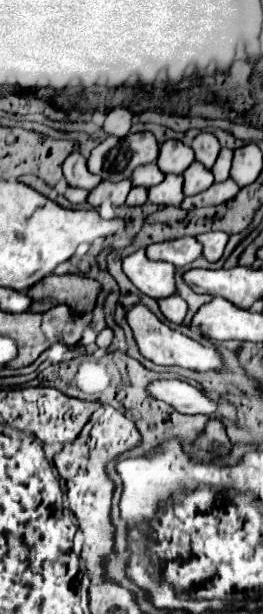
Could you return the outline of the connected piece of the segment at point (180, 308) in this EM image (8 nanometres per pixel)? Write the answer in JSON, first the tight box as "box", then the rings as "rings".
{"box":[158,295,188,325],"rings":[[[180,295],[160,299],[158,303],[160,303],[160,309],[166,315],[166,319],[170,319],[172,323],[178,323],[178,325],[184,323],[186,313],[188,313],[188,303]]]}

